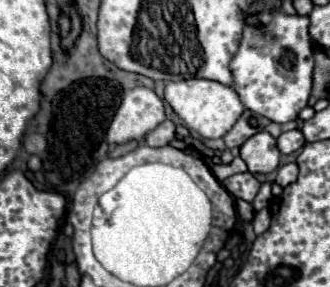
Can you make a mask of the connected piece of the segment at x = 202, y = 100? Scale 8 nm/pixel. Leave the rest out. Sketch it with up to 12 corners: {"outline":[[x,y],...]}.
{"outline":[[166,83],[164,99],[188,129],[224,137],[244,111],[232,87]]}

